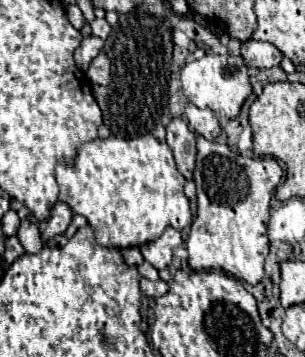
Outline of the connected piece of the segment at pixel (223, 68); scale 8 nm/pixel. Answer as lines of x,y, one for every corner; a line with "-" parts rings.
208,53
200,59
186,63
182,73
180,73
180,81
182,81
184,95
188,97
190,103
194,103
200,109
208,107
214,113
224,113
230,119
240,113
244,99
252,93
252,87
250,87
250,81
248,81
248,67
244,65
242,57
236,57
236,65
230,65
228,55

